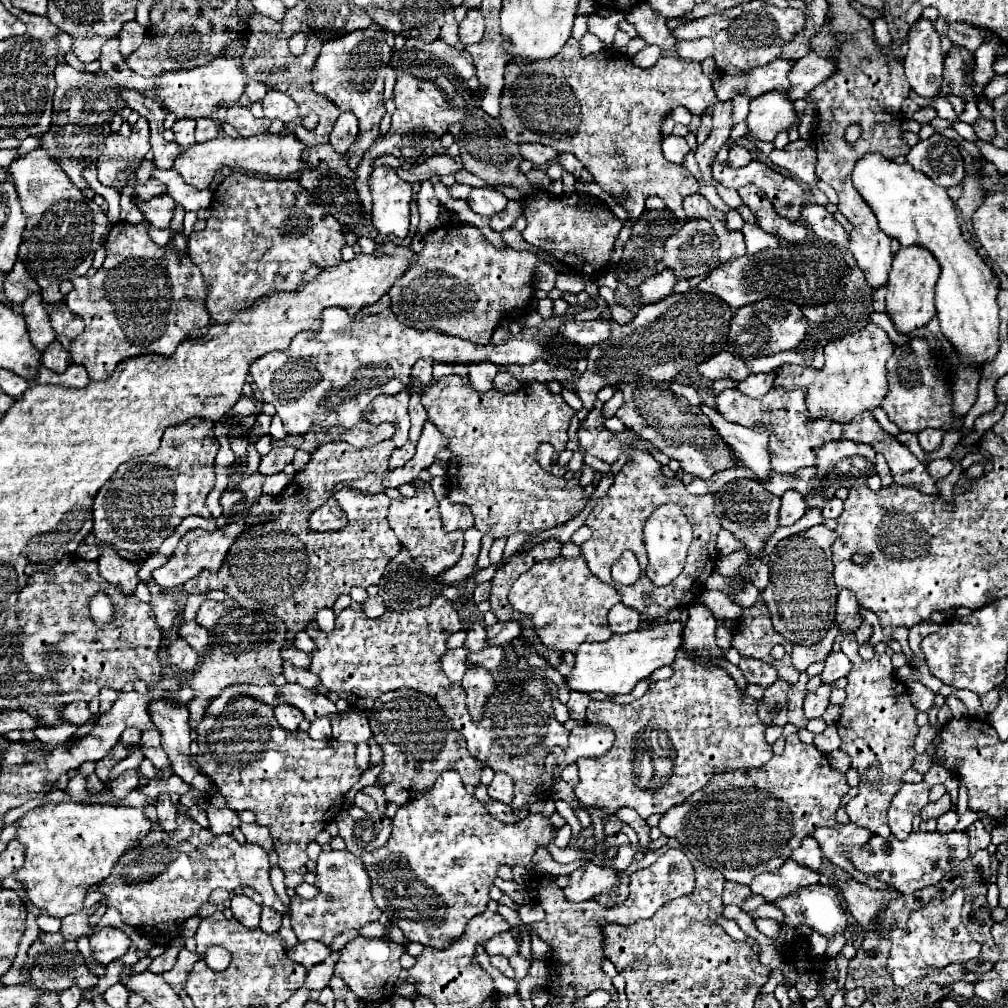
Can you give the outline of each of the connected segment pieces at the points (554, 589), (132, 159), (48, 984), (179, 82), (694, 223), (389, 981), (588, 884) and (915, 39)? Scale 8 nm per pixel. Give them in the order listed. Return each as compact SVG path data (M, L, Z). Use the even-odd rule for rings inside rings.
M558 556L554 560L544 560L528 572L520 574L510 590L508 600L516 612L526 614L532 620L534 632L546 648L554 652L576 652L582 642L604 642L612 636L606 616L610 608L620 602L620 594L614 586L604 584L596 576L592 576L582 556ZM558 564L570 566L562 574Z
M138 118L138 122L130 126L128 138L120 138L116 133L109 134L105 140L104 153L96 161L98 180L104 186L122 192L126 182L118 178L118 172L124 172L128 178L134 174L150 150L148 136L150 132L146 118Z
M60 932L40 934L36 938L36 942L28 950L28 960L24 964L24 978L36 990L46 988L48 992L64 992L70 986L80 986L82 990L96 986L96 976L88 970L86 962L82 962L76 942L66 942Z
M220 58L220 60L212 60L212 64L194 68L194 70L178 70L178 72L166 72L158 78L154 92L158 94L162 106L172 112L176 116L176 120L180 118L212 118L212 114L220 108L220 106L234 106L240 96L244 94L248 76L240 66L240 60L236 58Z
M688 220L682 230L672 234L664 242L664 254L660 258L660 264L662 264L662 268L670 268L678 280L702 276L702 274L712 272L712 268L716 268L716 264L720 264L718 248L720 248L718 236L708 220Z
M354 938L350 944L340 950L340 972L338 976L348 984L348 988L364 1002L378 1002L378 1000L390 1000L392 998L392 988L400 976L400 956L406 952L404 944L396 944L388 938L376 938L376 940L366 940L366 938Z
M586 862L586 866L568 874L568 886L564 888L566 900L584 902L594 894L610 892L618 884L618 872L610 868L600 868L594 862Z
M918 20L908 34L908 54L904 58L904 70L910 88L922 98L934 98L940 94L944 60L940 52L940 36L934 24Z

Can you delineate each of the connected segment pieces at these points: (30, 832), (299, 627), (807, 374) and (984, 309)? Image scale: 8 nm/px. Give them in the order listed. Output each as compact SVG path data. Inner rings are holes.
M74 802L34 808L28 814L24 814L18 822L16 838L26 846L26 860L24 860L24 868L14 872L14 876L26 884L28 900L34 906L44 908L54 918L64 918L68 914L82 910L88 888L106 880L118 858L126 850L136 848L150 830L152 830L152 822L146 816L144 808L124 808L124 806L114 808L114 806L74 804Z
M342 488L340 490L340 508L344 510L344 514L348 518L348 528L342 528L336 532L308 532L308 526L292 528L292 540L296 540L296 544L300 544L300 552L304 552L304 564L300 564L300 584L296 584L296 592L292 592L292 600L272 600L272 614L282 618L287 626L286 646L294 646L296 634L306 630L306 626L314 620L314 616L320 608L332 608L334 602L338 600L338 596L350 594L350 590L354 586L368 588L370 584L378 584L384 566L402 548L396 534L388 526L388 506L390 506L390 498L386 494L360 496L360 492Z
M868 322L860 332L824 346L824 356L828 360L822 370L784 364L776 374L774 386L806 388L806 404L810 416L826 416L831 421L847 424L858 412L880 406L880 396L884 396L888 390L886 360L892 356L892 352L894 346L886 332Z
M868 154L860 164L856 164L852 174L852 184L860 192L860 196L868 202L872 212L878 218L880 230L898 240L902 246L922 246L932 252L932 256L938 260L942 274L940 274L940 288L936 288L936 316L940 320L940 330L946 336L946 340L954 346L954 350L960 354L960 360L968 366L984 368L986 362L992 362L998 354L998 302L996 296L1000 292L1000 280L992 272L992 268L978 256L978 252L962 238L960 226L958 226L958 214L954 208L954 202L948 198L946 190L942 186L936 186L928 176L922 172L916 172L908 162L896 164L892 160L884 160L880 154Z

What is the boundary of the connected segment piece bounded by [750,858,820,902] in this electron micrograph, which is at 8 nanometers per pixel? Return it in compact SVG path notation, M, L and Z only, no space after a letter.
M792 858L786 860L776 872L764 872L756 876L750 884L752 894L762 896L766 902L778 900L780 896L788 896L800 888L816 884L820 878L818 872L796 864Z

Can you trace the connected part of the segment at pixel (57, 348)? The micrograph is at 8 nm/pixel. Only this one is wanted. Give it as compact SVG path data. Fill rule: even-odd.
M54 340L54 342L44 350L42 356L44 356L44 366L50 368L50 370L54 370L54 372L58 372L58 374L62 374L62 372L72 364L68 352L62 348L62 344L60 344L58 340Z

